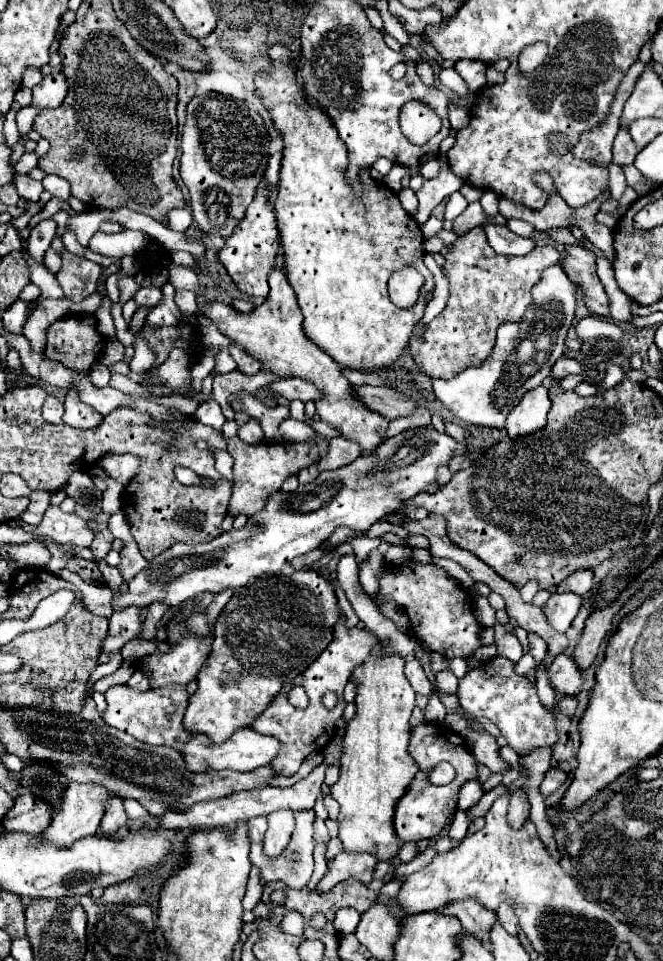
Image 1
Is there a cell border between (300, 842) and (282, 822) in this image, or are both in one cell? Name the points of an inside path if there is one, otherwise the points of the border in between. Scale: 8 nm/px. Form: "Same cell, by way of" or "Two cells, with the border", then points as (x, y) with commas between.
Two cells, with the border (264, 836), (263, 853), (265, 857), (276, 859), (290, 843), (290, 838), (295, 828), (295, 811)

